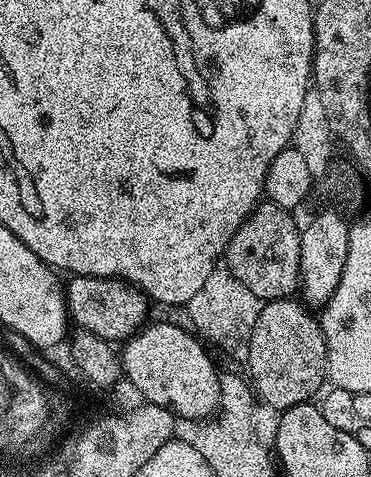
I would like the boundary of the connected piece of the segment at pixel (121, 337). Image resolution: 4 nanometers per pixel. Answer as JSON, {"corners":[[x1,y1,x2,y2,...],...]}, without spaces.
{"corners":[[72,275,67,280,64,300,68,303,69,318,79,328,90,330,103,341,123,343,140,332,149,320,150,302,148,298,128,282,120,280,119,277,78,277]]}

